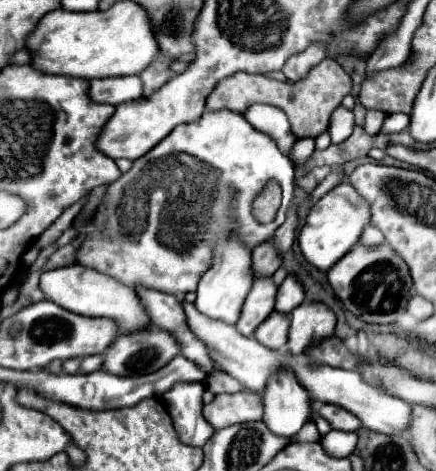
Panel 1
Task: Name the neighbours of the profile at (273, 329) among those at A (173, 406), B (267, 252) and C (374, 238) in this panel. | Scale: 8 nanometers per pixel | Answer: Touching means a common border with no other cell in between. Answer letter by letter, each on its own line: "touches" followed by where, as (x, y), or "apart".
A: apart
B: apart
C: apart

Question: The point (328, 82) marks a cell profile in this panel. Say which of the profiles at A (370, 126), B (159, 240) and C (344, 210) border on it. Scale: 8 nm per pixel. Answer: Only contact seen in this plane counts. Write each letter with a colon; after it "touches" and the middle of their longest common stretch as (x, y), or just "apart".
A: apart
B: touches (225, 109)
C: apart

